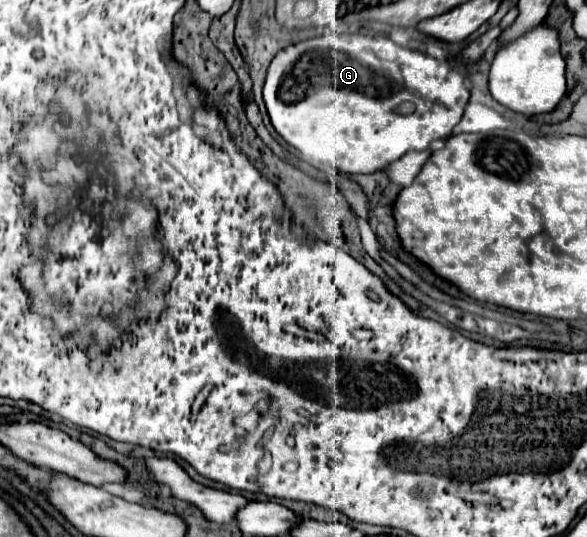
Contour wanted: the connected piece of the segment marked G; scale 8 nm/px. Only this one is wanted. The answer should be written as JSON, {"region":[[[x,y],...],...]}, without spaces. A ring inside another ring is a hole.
{"region":[[[323,34],[311,40],[303,40],[297,44],[291,44],[287,48],[283,48],[271,62],[269,72],[267,72],[267,80],[263,86],[263,100],[271,118],[273,128],[279,132],[279,136],[293,146],[303,158],[309,158],[321,166],[329,166],[333,170],[345,172],[345,174],[369,174],[369,172],[377,172],[383,170],[389,162],[399,160],[403,154],[411,152],[411,150],[427,150],[431,142],[441,140],[451,136],[455,124],[459,124],[463,110],[467,106],[469,100],[469,90],[463,84],[463,76],[459,74],[457,64],[441,64],[439,60],[421,54],[421,52],[413,52],[409,48],[401,48],[397,46],[393,40],[385,38],[385,36],[363,36],[363,34]]]}

